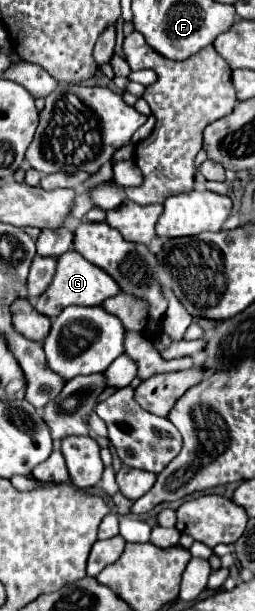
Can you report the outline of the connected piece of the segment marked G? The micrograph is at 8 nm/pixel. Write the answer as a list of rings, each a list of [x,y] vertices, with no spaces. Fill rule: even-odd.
[[[70,250],[70,252],[62,254],[56,260],[56,274],[54,274],[48,290],[38,300],[34,300],[34,308],[40,314],[44,314],[50,320],[54,320],[70,304],[78,304],[78,306],[100,306],[102,300],[106,300],[110,296],[116,296],[118,292],[120,292],[118,290],[118,284],[104,270],[98,270],[98,266],[88,264],[78,252]]]

